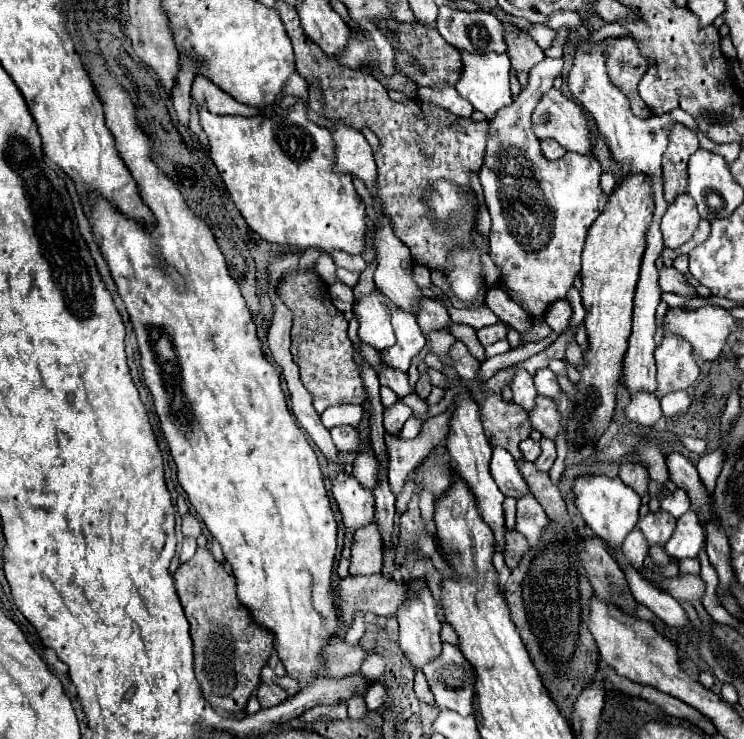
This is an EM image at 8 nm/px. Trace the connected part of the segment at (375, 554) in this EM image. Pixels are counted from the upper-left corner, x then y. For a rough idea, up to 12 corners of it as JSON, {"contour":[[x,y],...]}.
{"contour":[[377,524],[353,536],[349,574],[379,574],[383,566]]}

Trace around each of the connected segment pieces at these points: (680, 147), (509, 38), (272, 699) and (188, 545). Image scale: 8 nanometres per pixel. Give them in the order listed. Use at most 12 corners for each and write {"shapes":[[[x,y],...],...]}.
{"shapes":[[[673,124],[663,154],[663,194],[685,192],[687,160],[699,148],[693,130]],[[503,26],[511,66],[529,72],[545,58],[533,38]],[[261,684],[257,696],[261,708],[271,708],[287,700],[277,684]],[[185,538],[179,554],[181,562],[191,560],[197,548],[195,538]]]}

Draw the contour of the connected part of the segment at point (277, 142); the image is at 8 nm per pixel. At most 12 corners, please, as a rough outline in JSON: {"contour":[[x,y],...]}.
{"contour":[[301,98],[199,122],[235,206],[297,250],[365,244],[365,202]]}

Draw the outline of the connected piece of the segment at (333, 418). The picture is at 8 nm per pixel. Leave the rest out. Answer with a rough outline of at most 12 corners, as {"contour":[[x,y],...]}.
{"contour":[[341,404],[321,414],[325,428],[339,424],[357,426],[363,416],[361,406]]}

